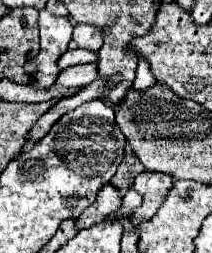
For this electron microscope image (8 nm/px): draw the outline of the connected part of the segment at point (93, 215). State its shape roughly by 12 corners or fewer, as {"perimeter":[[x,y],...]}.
{"perimeter":[[108,183],[96,201],[76,219],[80,229],[116,213],[120,191]]}

